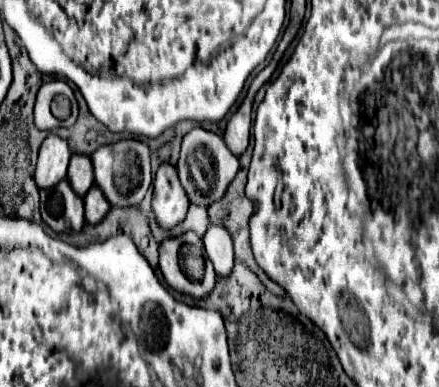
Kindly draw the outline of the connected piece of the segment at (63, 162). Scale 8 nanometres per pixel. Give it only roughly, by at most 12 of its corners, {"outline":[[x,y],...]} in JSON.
{"outline":[[49,134],[35,170],[39,188],[53,188],[67,176],[69,146]]}

